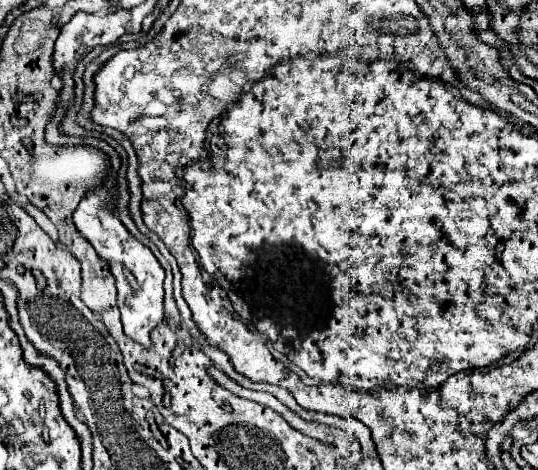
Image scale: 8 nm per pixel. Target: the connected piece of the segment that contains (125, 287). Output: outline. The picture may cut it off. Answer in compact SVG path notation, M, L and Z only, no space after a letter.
M120 158L112 160L112 164L110 164L112 168L106 176L106 184L88 190L84 200L74 210L72 220L74 220L76 230L94 246L94 250L98 250L98 256L108 262L110 272L116 278L118 308L122 312L124 334L128 338L136 340L138 344L142 344L144 348L150 348L150 344L152 344L150 332L164 318L164 290L162 290L164 270L162 270L160 262L156 260L156 256L150 252L150 248L146 248L140 240L136 240L124 228L124 224L116 216L112 216L112 212L108 210L108 198L112 196L114 186L116 186L114 170L118 170L118 162L120 162Z

